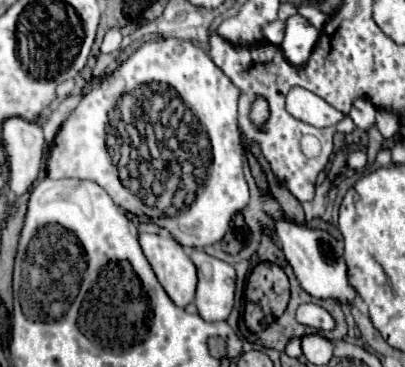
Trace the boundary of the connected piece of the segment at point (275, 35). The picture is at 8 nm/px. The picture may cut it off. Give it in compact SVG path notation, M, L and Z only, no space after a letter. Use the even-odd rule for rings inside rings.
M272 21L270 25L266 25L262 29L264 37L274 43L274 45L280 45L282 43L282 37L284 37L284 21Z

